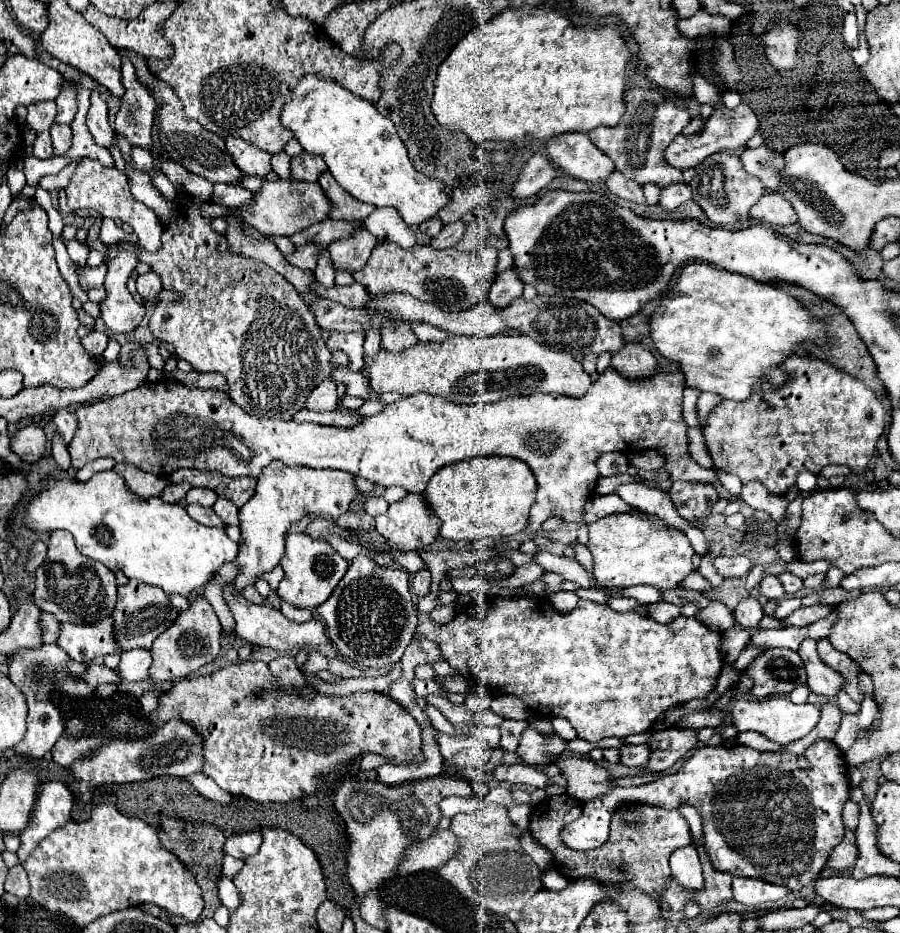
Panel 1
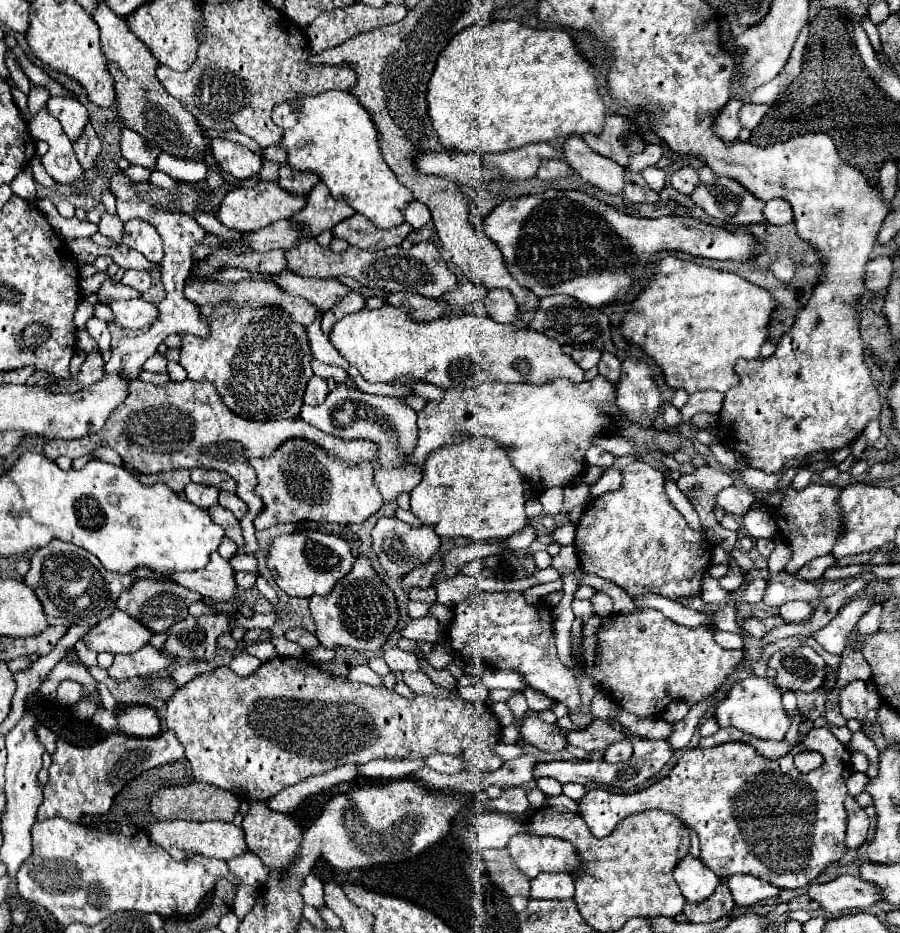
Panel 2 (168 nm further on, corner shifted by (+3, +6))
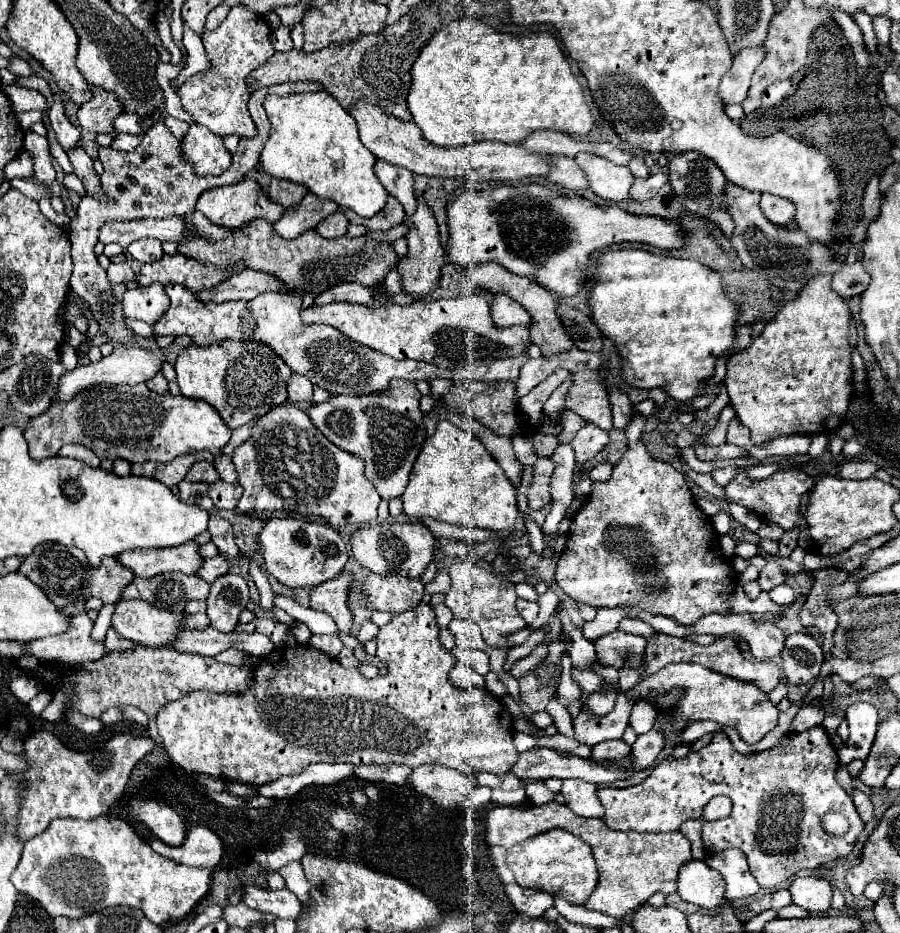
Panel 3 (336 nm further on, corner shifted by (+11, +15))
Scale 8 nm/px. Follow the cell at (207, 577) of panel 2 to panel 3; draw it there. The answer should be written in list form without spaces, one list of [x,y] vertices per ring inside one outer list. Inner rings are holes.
[[[196,542],[184,544],[180,548],[160,548],[160,550],[130,550],[116,556],[120,564],[130,568],[140,578],[152,578],[166,572],[182,572],[188,576],[198,574],[204,558],[200,556],[200,546]]]

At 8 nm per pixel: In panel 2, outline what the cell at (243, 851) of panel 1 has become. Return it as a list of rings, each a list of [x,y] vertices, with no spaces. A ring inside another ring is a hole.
[[[158,821],[146,829],[150,841],[166,849],[172,859],[184,861],[190,855],[204,855],[214,859],[232,859],[248,851],[244,841],[244,831],[234,823],[224,821]]]

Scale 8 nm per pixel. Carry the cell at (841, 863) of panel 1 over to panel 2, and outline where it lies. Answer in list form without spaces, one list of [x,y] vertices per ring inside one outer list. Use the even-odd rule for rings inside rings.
[[[846,795],[846,811],[848,811],[848,831],[846,831],[846,847],[858,849],[864,845],[870,829],[870,819],[866,811],[856,803],[852,795]]]

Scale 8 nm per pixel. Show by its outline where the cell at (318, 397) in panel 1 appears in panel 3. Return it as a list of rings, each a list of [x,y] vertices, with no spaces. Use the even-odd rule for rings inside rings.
[[[294,374],[288,380],[288,398],[290,400],[312,400],[312,384],[306,376]]]

